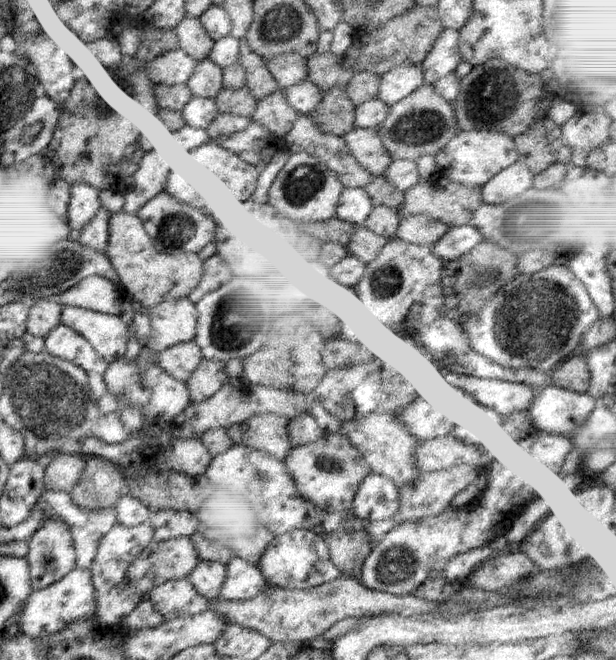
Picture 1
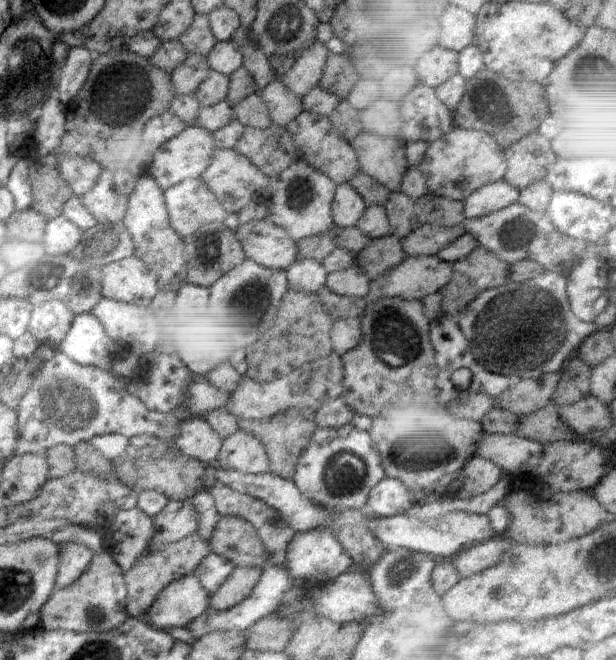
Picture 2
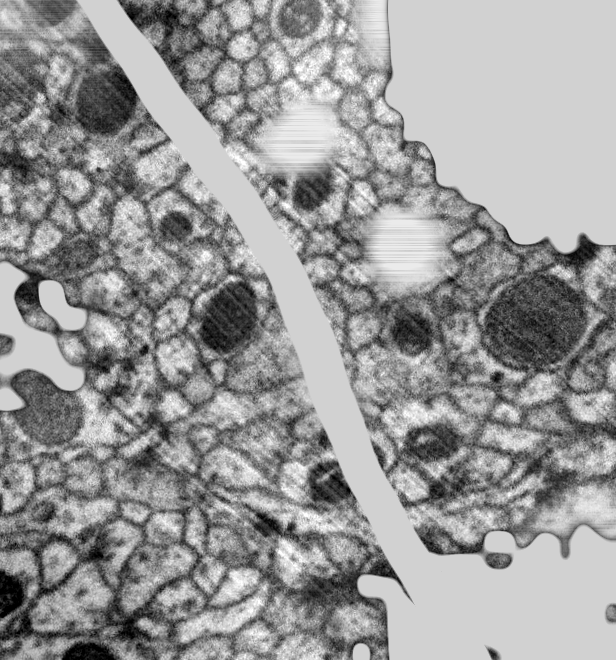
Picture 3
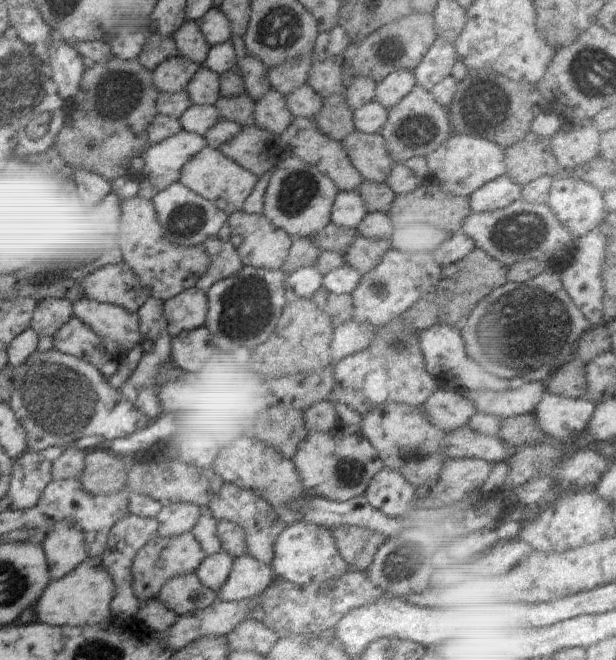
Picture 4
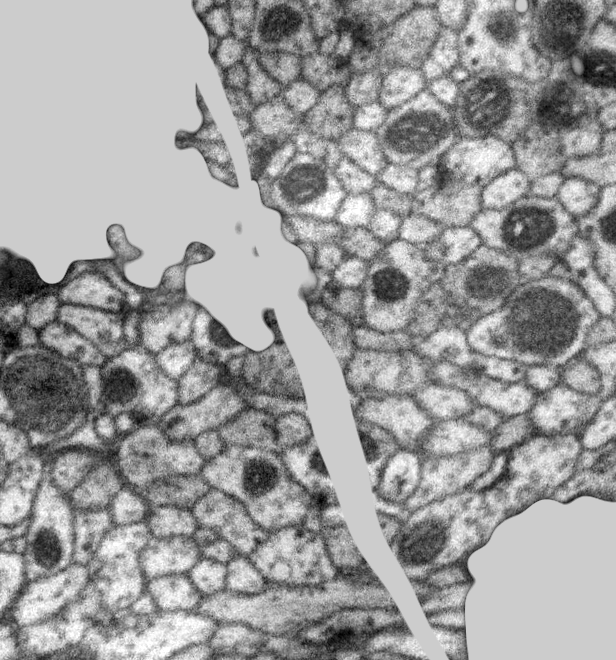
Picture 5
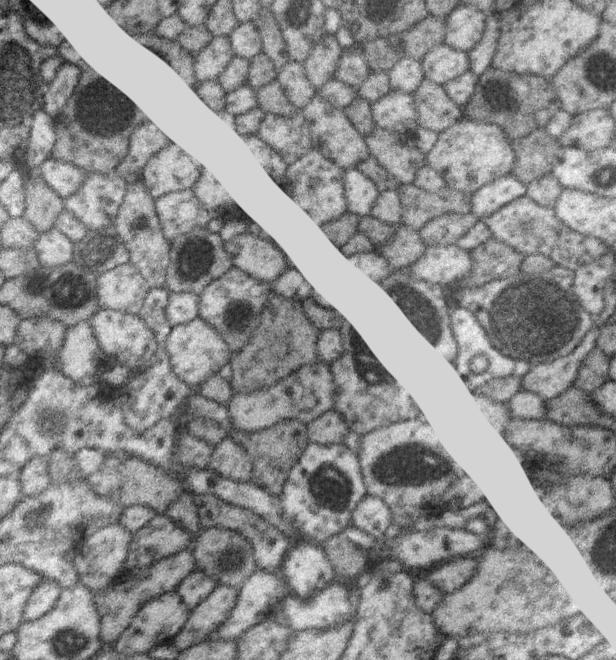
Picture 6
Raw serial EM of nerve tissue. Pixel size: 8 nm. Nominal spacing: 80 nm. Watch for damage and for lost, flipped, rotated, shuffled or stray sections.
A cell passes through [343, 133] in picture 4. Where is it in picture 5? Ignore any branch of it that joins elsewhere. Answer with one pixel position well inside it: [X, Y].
[334, 117]

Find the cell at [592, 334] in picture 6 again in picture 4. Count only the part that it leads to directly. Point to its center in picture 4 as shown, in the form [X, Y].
[501, 404]

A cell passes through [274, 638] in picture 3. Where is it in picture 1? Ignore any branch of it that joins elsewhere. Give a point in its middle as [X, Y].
[235, 642]

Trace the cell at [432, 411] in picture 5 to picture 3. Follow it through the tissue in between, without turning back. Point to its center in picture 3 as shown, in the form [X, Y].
[476, 401]

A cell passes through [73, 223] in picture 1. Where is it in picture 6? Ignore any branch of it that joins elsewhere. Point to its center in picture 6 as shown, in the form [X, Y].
[65, 179]

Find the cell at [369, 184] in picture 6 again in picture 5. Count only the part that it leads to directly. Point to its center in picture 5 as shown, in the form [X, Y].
[358, 209]

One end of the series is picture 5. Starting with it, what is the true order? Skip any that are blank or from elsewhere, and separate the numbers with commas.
5, 1, 4, 3, 2, 6

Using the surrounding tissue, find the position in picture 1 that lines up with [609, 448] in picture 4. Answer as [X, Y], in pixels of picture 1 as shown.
[615, 441]

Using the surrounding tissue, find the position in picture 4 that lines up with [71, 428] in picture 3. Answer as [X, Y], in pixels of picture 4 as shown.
[87, 418]

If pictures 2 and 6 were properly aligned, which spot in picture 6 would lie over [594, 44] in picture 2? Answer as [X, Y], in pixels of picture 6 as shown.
[602, 37]

